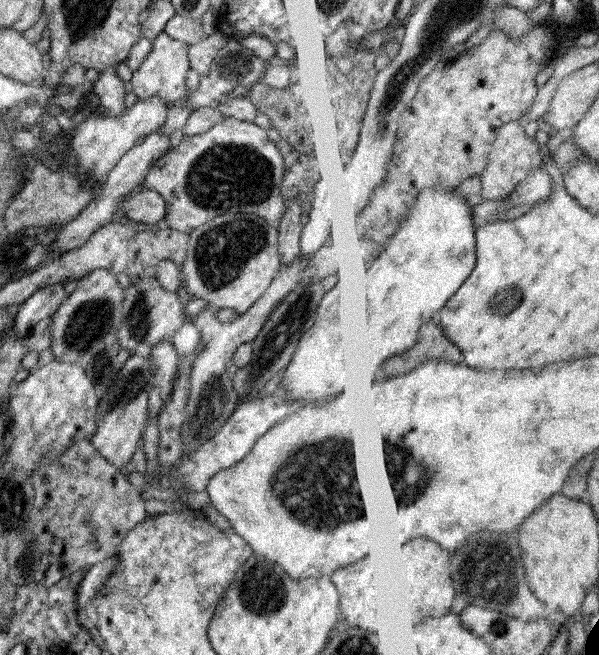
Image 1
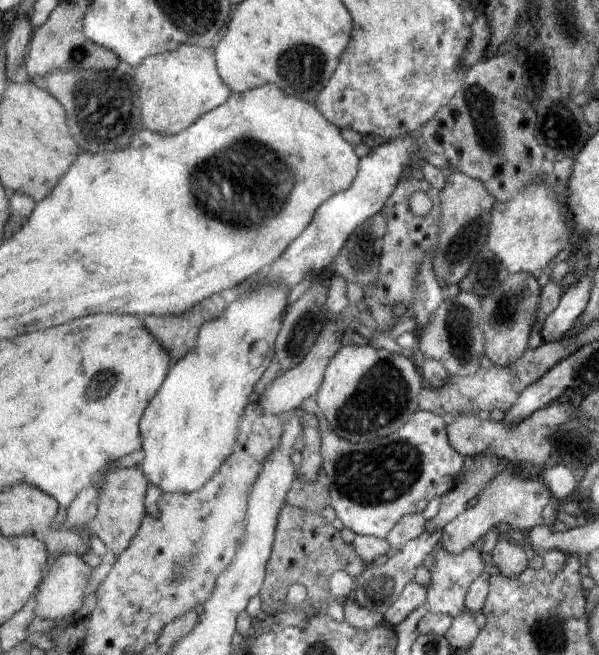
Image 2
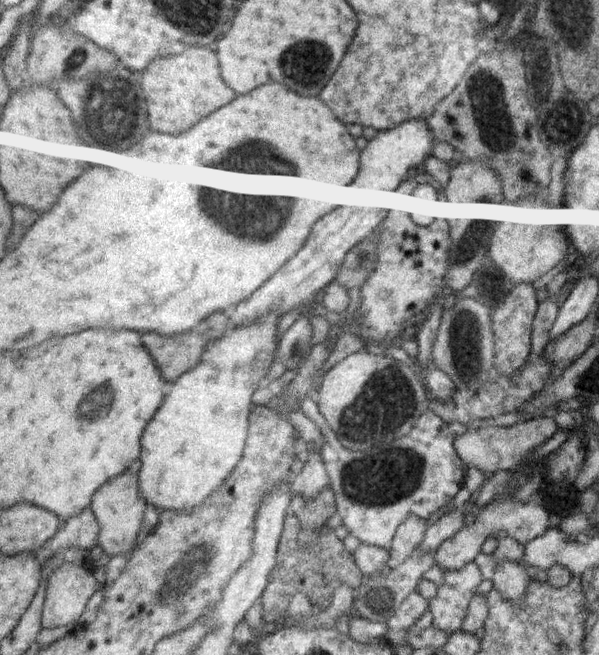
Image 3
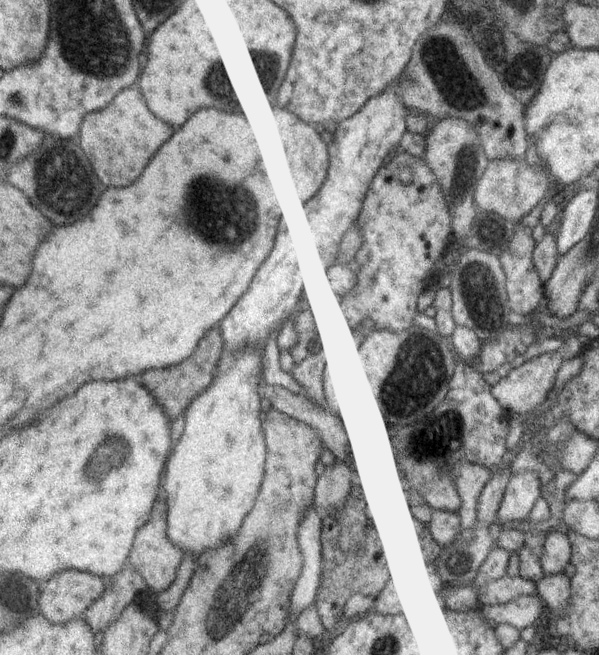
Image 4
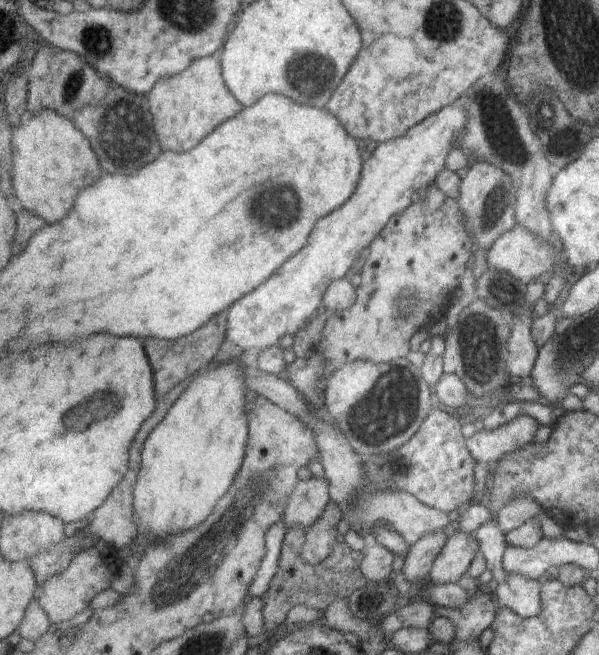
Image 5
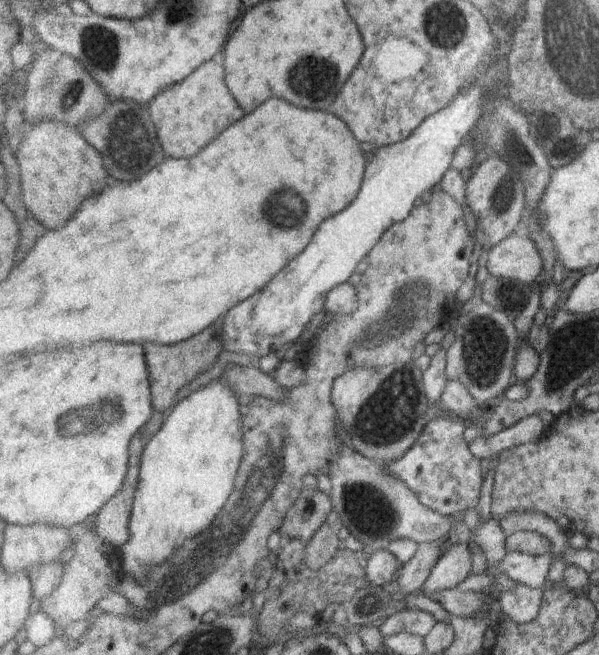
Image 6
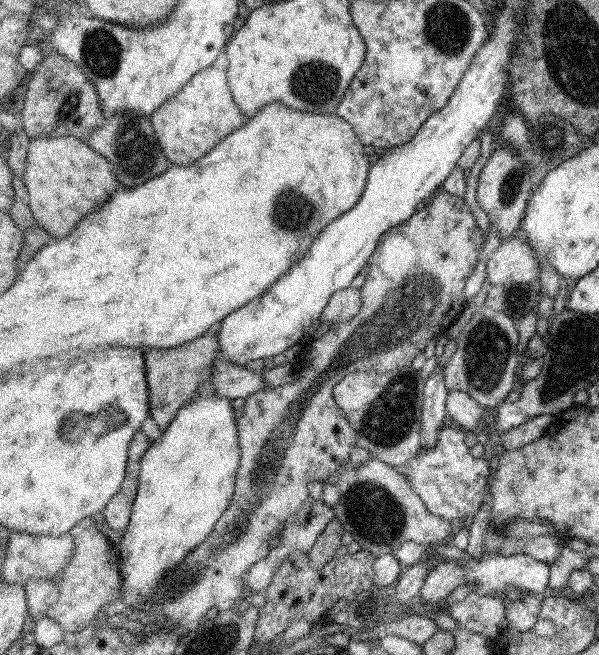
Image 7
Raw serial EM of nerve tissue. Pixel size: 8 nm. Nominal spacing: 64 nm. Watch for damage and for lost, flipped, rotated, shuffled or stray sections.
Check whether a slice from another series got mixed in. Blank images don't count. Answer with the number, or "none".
none

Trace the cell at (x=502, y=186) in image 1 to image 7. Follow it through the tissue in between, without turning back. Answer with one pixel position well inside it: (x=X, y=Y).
(x=118, y=513)

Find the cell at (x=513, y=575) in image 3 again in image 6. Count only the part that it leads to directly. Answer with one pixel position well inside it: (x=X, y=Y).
(x=521, y=606)

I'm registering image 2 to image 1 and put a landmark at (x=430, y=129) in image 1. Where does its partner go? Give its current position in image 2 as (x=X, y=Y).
(x=196, y=539)

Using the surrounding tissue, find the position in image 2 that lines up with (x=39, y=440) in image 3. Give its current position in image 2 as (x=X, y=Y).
(x=40, y=431)

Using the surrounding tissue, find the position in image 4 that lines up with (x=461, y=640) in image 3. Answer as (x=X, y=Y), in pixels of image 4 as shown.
(x=548, y=574)

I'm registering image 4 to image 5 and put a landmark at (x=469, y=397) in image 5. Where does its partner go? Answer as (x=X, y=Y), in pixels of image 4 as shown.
(x=489, y=349)

